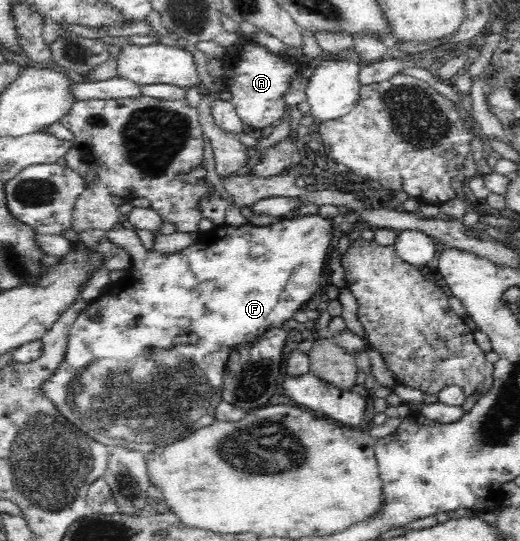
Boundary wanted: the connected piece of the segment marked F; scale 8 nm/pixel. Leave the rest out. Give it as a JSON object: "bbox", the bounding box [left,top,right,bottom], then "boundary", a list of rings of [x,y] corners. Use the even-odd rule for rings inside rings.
{"bbox":[44,215,336,453],"boundary":[[[309,215],[298,219],[287,220],[283,218],[280,222],[272,222],[266,226],[257,226],[256,224],[246,223],[236,228],[230,236],[224,238],[210,239],[206,244],[194,244],[181,254],[174,256],[162,255],[158,252],[148,252],[136,231],[128,230],[120,222],[112,223],[108,230],[104,230],[105,241],[118,245],[129,250],[133,259],[133,266],[118,284],[110,284],[98,298],[92,300],[84,307],[69,328],[69,340],[67,343],[67,354],[64,362],[58,370],[58,374],[50,380],[49,384],[44,386],[44,391],[48,397],[56,403],[56,407],[66,415],[68,420],[72,421],[83,433],[90,438],[104,443],[107,447],[122,445],[123,447],[134,449],[135,451],[144,451],[147,453],[157,445],[167,445],[173,443],[176,439],[188,436],[191,432],[210,424],[215,420],[215,408],[221,401],[221,386],[223,383],[223,368],[226,366],[228,346],[234,346],[238,342],[250,340],[254,335],[261,333],[267,328],[283,325],[288,317],[294,316],[304,302],[308,302],[316,290],[320,288],[320,279],[324,274],[324,266],[328,255],[332,254],[330,248],[334,244],[334,230],[336,230],[336,220],[334,218],[318,217]]]}

